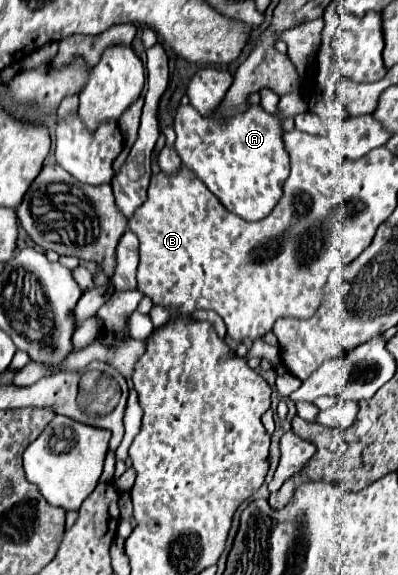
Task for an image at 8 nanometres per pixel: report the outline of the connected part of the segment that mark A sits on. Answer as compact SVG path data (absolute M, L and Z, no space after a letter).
M291 92L281 96L279 104L277 104L277 114L267 112L261 104L247 104L247 108L243 110L243 114L233 114L231 118L221 116L219 108L209 114L209 116L201 116L191 104L187 106L179 106L177 114L175 114L175 150L183 162L185 168L189 168L191 172L195 172L195 176L199 180L203 180L209 190L219 198L219 202L233 214L245 218L245 220L261 220L265 218L275 204L281 198L281 188L283 182L289 176L289 154L283 146L283 120L289 116L297 116L301 112L307 110L307 102L301 98L299 92Z

